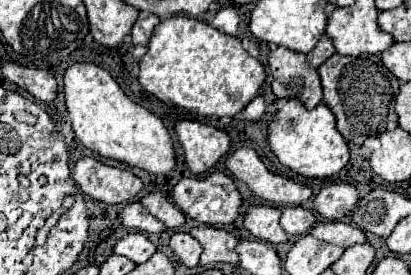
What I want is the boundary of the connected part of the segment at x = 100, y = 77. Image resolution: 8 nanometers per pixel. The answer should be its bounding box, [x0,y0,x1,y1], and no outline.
[64,63,176,175]

